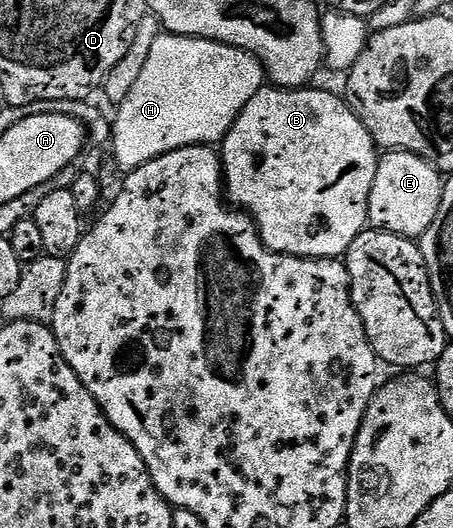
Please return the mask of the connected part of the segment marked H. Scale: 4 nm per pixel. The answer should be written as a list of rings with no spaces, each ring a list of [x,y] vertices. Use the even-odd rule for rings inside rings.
[[[161,33],[157,41],[153,41],[153,49],[149,49],[149,58],[133,89],[129,89],[129,97],[118,104],[116,111],[119,112],[113,115],[113,148],[120,172],[136,171],[141,165],[173,149],[218,144],[227,136],[245,105],[253,101],[264,85],[262,63],[245,49],[230,47],[212,39],[191,39],[187,35]]]

